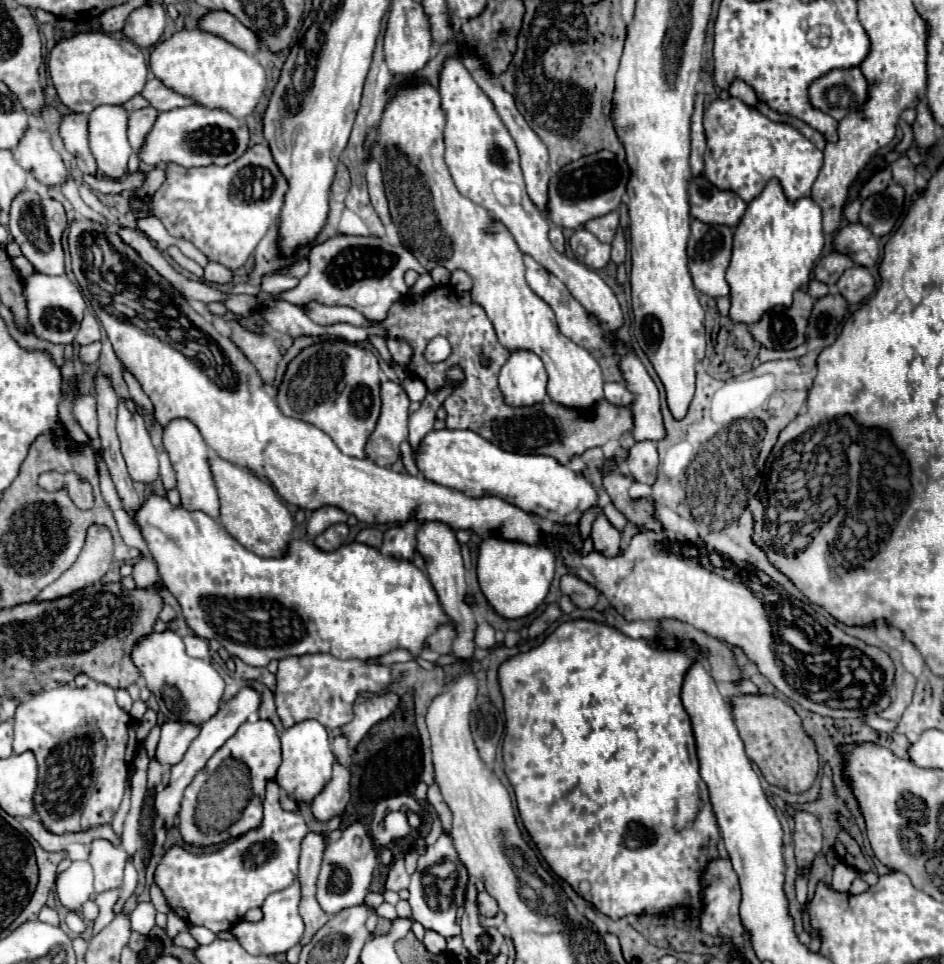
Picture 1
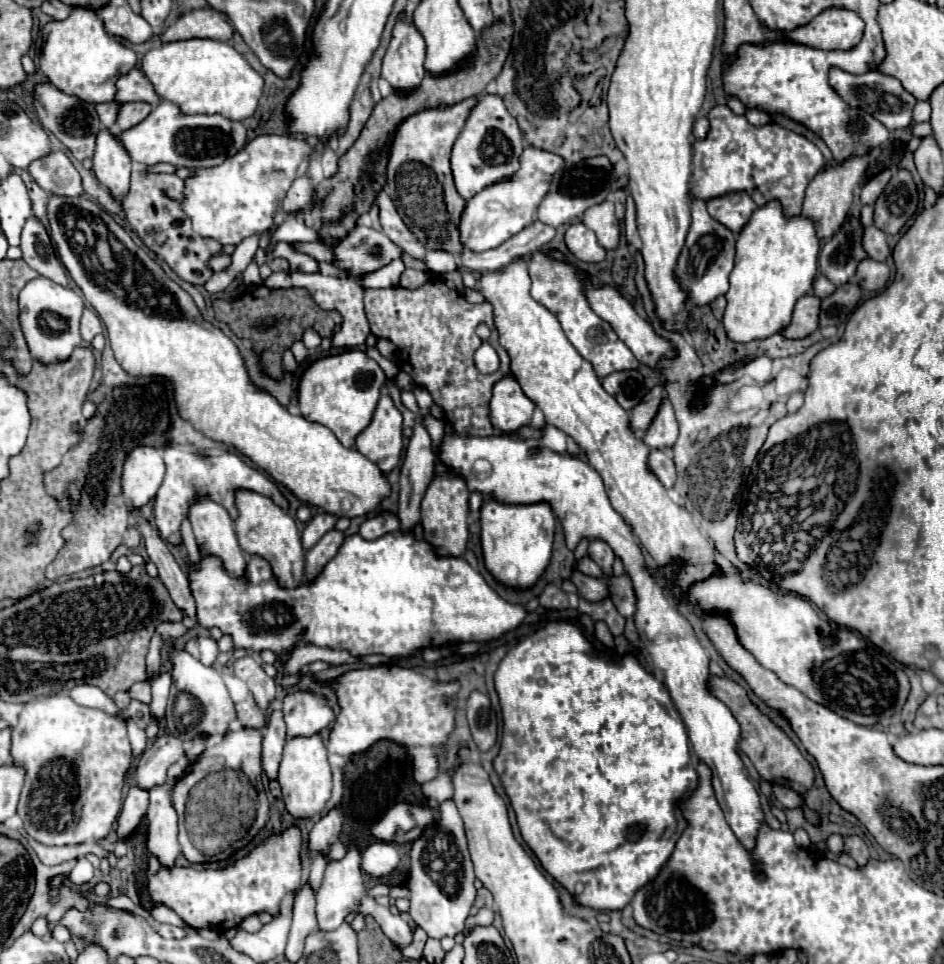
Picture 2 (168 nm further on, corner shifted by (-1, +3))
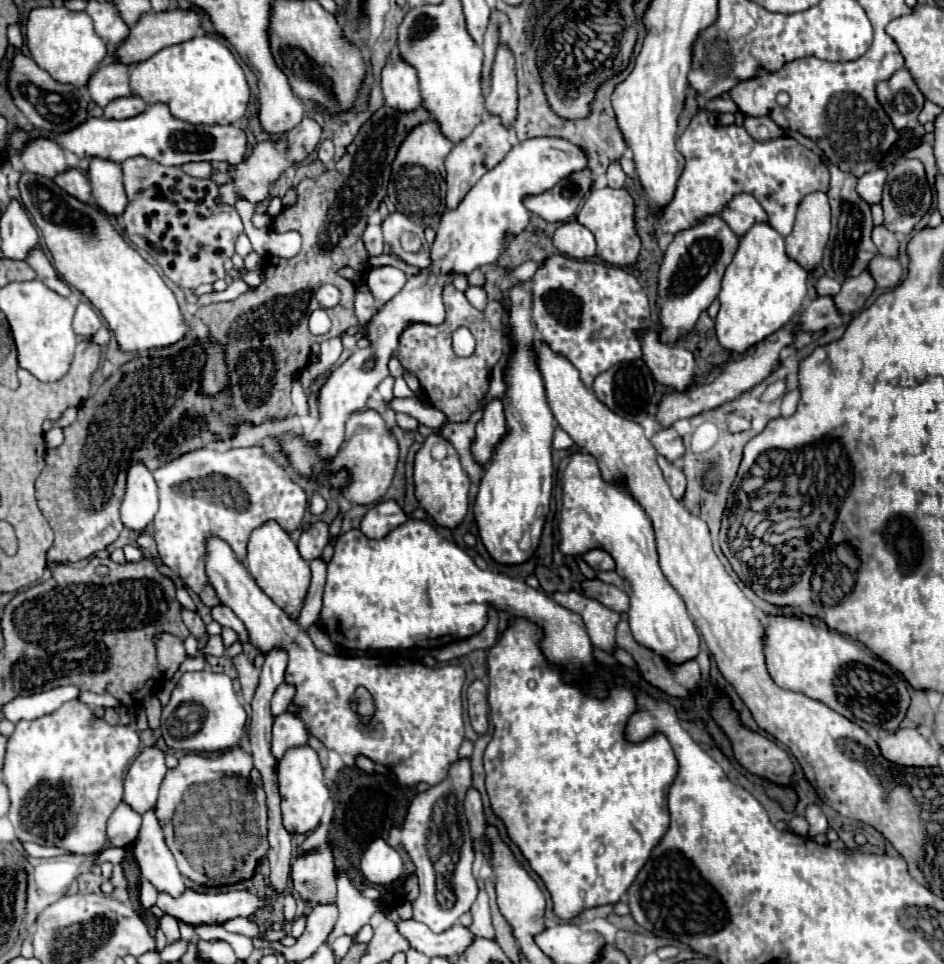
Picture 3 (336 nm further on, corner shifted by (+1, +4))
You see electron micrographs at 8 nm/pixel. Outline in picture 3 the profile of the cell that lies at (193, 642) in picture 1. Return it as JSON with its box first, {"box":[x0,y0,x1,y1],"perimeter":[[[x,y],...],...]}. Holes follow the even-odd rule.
{"box":[199,635,225,657],"perimeter":[[[219,635],[209,637],[207,645],[205,645],[203,649],[199,649],[199,655],[201,655],[201,657],[209,657],[209,655],[219,657],[219,655],[223,655],[223,653],[225,653],[225,647],[223,647],[223,641],[221,641]]]}

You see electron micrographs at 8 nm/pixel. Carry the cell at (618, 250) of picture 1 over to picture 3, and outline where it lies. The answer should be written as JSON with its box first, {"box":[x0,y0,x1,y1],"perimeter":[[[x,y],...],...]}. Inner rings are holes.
{"box":[607,163,627,189],"perimeter":[[[611,163],[609,169],[607,169],[607,183],[609,183],[609,187],[621,189],[621,187],[625,185],[625,179],[627,179],[627,177],[625,177],[621,165],[619,165],[619,163]]]}

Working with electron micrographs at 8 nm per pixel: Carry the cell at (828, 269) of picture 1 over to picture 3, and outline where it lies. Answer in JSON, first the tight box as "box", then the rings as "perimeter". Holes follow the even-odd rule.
{"box":[821,165,877,283],"perimeter":[[[829,165],[831,171],[831,185],[829,185],[829,201],[831,201],[831,215],[833,215],[833,227],[831,227],[831,237],[829,243],[825,247],[823,253],[823,261],[821,267],[825,269],[825,275],[843,283],[849,277],[859,275],[861,271],[867,269],[869,261],[877,255],[877,249],[871,241],[871,229],[873,229],[873,221],[871,221],[871,211],[869,211],[869,203],[865,203],[857,191],[855,191],[855,183],[857,177],[851,173],[841,171],[835,165]]]}

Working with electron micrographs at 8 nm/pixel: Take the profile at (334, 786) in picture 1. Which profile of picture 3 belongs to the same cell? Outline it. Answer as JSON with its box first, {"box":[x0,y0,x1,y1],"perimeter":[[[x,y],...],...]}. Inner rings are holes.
{"box":[291,843,335,901],"perimeter":[[[329,843],[297,855],[291,865],[293,887],[305,901],[335,901],[335,865]]]}

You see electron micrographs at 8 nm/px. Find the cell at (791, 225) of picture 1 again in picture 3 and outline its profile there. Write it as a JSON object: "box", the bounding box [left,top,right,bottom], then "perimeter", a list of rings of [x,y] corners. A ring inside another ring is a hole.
{"box":[715,223,807,353],"perimeter":[[[757,223],[751,227],[739,239],[739,249],[721,283],[721,309],[715,319],[719,343],[733,353],[743,353],[751,345],[783,329],[791,317],[799,313],[805,301],[807,279],[807,269],[787,255],[783,235],[779,235],[769,223]]]}

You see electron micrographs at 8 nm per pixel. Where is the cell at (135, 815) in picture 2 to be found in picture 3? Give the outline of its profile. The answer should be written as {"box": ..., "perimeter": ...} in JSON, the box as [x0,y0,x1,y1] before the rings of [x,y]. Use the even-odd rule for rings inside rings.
{"box":[107,801,141,847],"perimeter":[[[125,801],[107,821],[107,837],[113,847],[125,847],[135,841],[141,827],[141,813],[133,811]]]}

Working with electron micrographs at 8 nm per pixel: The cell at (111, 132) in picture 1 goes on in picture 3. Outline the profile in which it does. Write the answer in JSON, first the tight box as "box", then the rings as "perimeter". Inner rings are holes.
{"box":[89,157,127,215],"perimeter":[[[91,157],[89,179],[95,203],[109,215],[123,213],[127,205],[127,195],[123,191],[123,171],[119,163]]]}

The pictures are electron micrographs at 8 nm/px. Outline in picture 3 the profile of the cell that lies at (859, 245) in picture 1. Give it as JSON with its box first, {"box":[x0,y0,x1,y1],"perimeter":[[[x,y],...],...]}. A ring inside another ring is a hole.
{"box":[873,225,899,257],"perimeter":[[[883,225],[873,229],[873,243],[875,243],[879,255],[883,255],[883,257],[897,257],[897,253],[899,253],[897,237],[891,231],[887,231]]]}

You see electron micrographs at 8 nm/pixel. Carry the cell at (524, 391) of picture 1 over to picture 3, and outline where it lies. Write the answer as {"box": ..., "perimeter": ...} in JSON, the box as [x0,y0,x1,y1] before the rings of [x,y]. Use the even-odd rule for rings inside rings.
{"box":[473,399,509,463],"perimeter":[[[491,399],[485,409],[483,409],[483,417],[475,427],[475,443],[473,443],[473,455],[479,463],[487,463],[493,453],[495,447],[503,441],[503,437],[507,435],[509,427],[507,427],[507,419],[505,419],[505,407],[503,407],[503,399]]]}

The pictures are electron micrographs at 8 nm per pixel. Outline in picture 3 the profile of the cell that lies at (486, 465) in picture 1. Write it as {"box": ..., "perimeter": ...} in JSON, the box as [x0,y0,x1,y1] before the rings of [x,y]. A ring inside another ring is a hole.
{"box":[555,453,699,665],"perimeter":[[[573,453],[564,458],[555,475],[557,485],[561,489],[561,511],[558,515],[559,541],[558,549],[563,555],[583,555],[589,549],[603,549],[607,551],[617,565],[617,573],[623,577],[623,591],[629,595],[631,607],[627,611],[629,625],[635,641],[651,651],[655,655],[663,655],[671,665],[675,663],[687,663],[699,655],[699,633],[693,625],[693,619],[689,617],[683,599],[679,593],[667,583],[663,577],[659,563],[657,563],[657,551],[655,551],[655,537],[651,521],[647,519],[641,505],[623,491],[621,483],[605,483],[601,479],[601,471],[597,467],[597,461],[589,453]]]}

